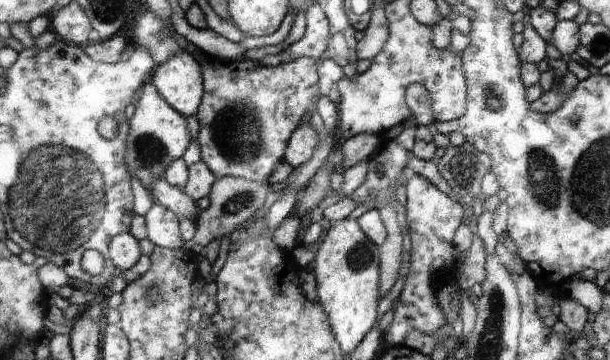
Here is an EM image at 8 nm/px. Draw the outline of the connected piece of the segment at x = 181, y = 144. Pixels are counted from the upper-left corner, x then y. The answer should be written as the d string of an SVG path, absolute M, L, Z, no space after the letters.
M150 81L142 88L143 95L137 103L136 113L131 119L128 137L127 163L132 175L138 177L151 190L157 179L165 177L171 165L181 159L191 145L191 131L187 118L173 107L159 88Z

